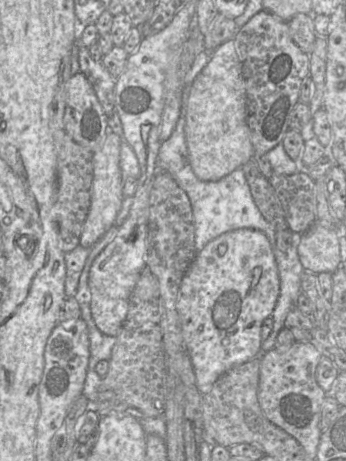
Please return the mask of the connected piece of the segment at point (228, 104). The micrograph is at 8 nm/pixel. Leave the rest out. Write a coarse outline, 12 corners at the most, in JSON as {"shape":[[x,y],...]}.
{"shape":[[234,40],[183,94],[190,165],[202,181],[255,153]]}

